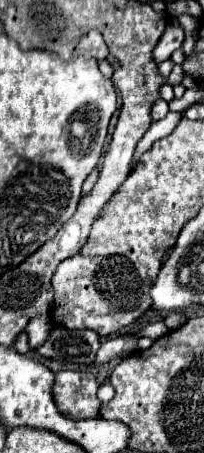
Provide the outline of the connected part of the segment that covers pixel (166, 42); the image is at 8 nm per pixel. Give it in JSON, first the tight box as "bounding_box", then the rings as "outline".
{"bounding_box":[152,20,184,64],"outline":[[[178,20],[168,22],[168,26],[166,26],[166,30],[164,30],[164,34],[162,34],[162,38],[158,40],[158,44],[156,44],[154,50],[152,50],[154,60],[156,60],[158,64],[164,62],[164,60],[170,60],[172,52],[182,46],[182,40],[184,40],[184,32],[182,32]]]}

